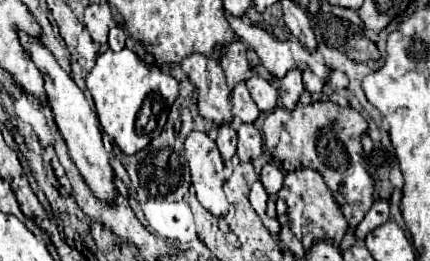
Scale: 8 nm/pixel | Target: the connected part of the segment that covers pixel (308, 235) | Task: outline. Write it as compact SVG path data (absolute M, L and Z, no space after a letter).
M296 169L284 175L284 185L278 191L278 197L286 201L288 207L288 227L292 229L292 233L302 241L302 245L310 245L310 241L314 241L314 237L334 237L334 245L340 245L342 237L348 231L346 219L342 217L342 211L338 209L330 189L324 183L324 177L314 171L314 169Z

